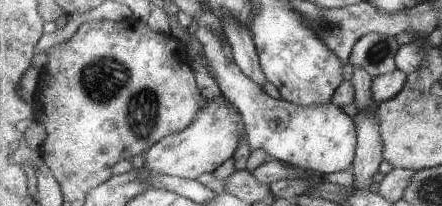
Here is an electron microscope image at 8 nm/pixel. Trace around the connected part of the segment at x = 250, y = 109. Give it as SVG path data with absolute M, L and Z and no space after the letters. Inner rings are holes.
M198 26L194 31L195 37L202 46L201 53L207 59L207 70L218 84L222 94L226 96L234 107L239 110L245 121L248 132L247 145L249 150L264 150L268 159L274 158L290 167L304 170L318 170L318 172L342 172L350 169L354 164L358 150L358 128L355 117L350 117L342 107L332 102L314 106L302 106L285 99L268 96L259 84L242 72L240 65L234 60L233 48L227 38L216 36L209 28Z

